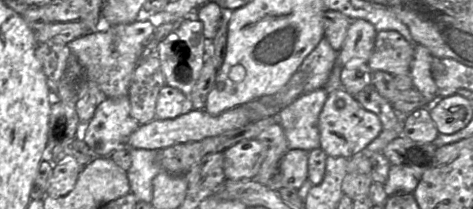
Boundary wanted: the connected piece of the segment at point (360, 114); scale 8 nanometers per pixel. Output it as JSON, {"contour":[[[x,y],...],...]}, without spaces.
{"contour":[[[344,88],[331,90],[319,115],[320,149],[327,156],[350,158],[362,151],[381,133],[379,118],[364,109]]]}

